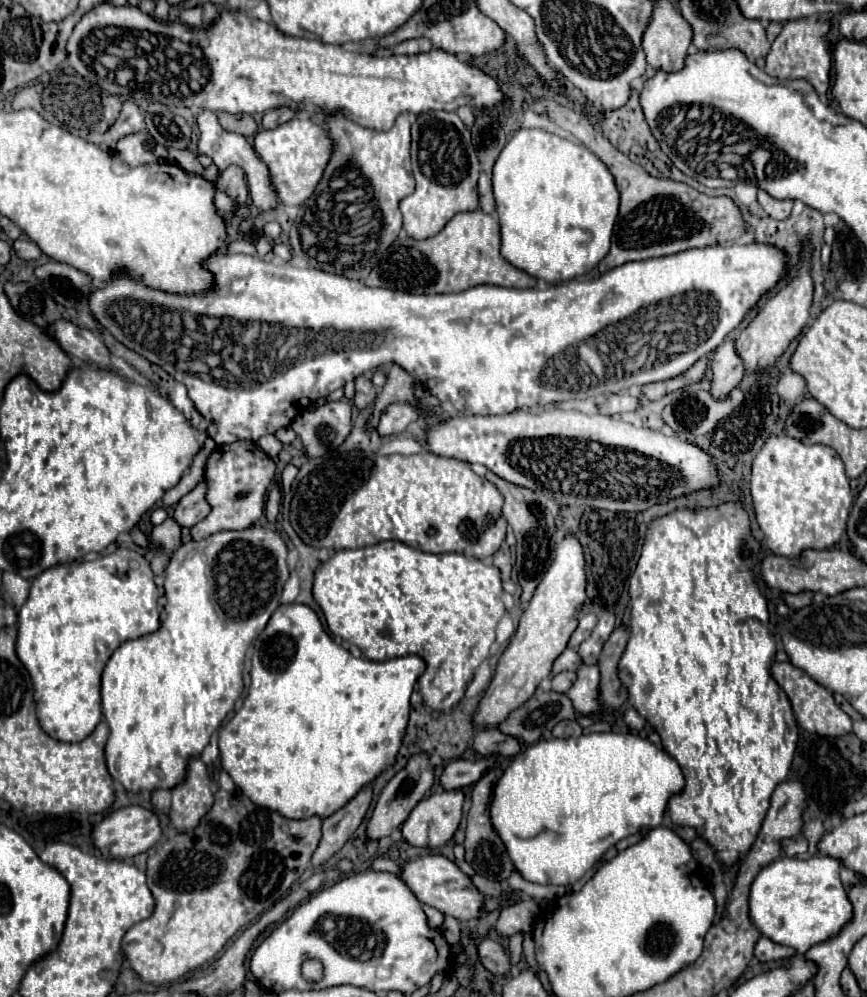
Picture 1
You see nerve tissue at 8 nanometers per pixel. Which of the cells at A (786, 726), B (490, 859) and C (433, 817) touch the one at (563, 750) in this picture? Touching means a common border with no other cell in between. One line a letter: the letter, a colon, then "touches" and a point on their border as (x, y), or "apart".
A: touches (680, 770)
B: touches (493, 826)
C: apart

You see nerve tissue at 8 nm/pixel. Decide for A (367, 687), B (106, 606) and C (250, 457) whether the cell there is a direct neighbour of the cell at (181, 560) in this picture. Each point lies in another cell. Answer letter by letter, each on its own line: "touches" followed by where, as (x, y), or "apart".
A: touches (264, 627)
B: touches (111, 655)
C: touches (223, 530)

